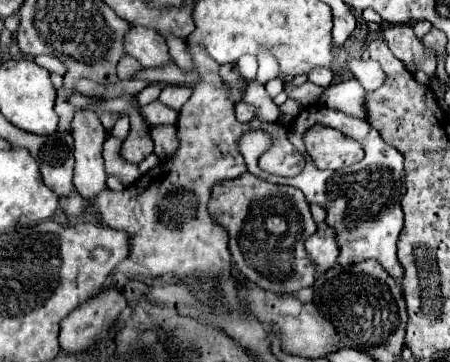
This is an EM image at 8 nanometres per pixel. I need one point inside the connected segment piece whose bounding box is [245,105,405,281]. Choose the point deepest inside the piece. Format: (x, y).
(362, 201)

